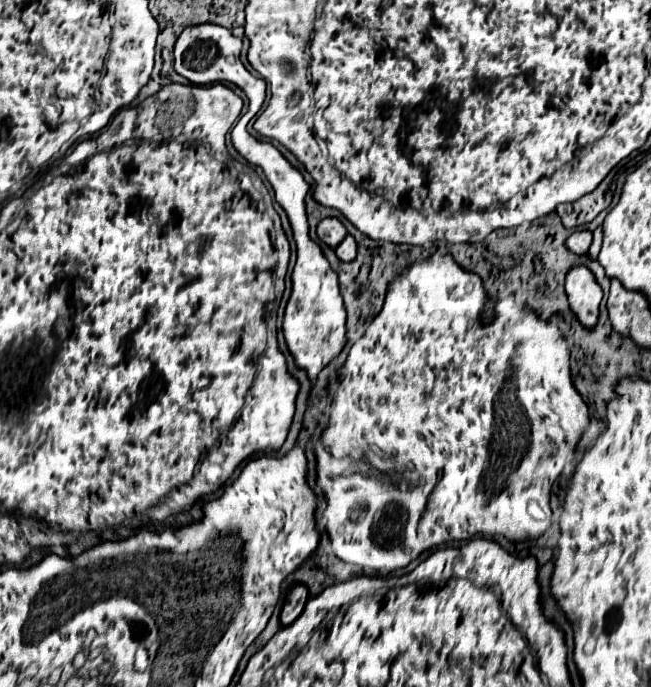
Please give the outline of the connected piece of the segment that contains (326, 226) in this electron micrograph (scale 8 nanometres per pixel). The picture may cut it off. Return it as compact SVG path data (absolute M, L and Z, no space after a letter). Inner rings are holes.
M327 217L327 219L323 219L323 221L319 223L317 235L319 235L319 239L321 239L323 243L327 243L327 245L331 245L331 247L337 247L337 245L345 239L347 229L345 229L345 225L341 223L341 219L337 219L337 217Z

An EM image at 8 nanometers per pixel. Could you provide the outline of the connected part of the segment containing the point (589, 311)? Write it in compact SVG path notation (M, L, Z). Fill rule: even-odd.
M573 265L565 277L565 291L573 313L585 327L595 327L601 303L601 285L587 265Z

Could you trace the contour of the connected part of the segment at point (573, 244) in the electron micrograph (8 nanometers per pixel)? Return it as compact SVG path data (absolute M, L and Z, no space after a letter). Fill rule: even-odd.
M587 229L575 231L575 233L567 239L567 247L569 247L573 253L577 253L577 255L585 253L585 251L591 247L591 243L593 243L593 231L587 231Z

